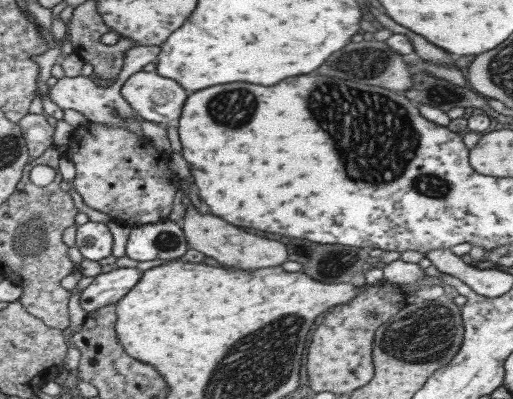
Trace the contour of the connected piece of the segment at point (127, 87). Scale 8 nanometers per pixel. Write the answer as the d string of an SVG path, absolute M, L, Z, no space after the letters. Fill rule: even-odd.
M137 71L119 88L119 95L130 105L139 120L169 126L180 116L188 92L177 82L152 72Z

